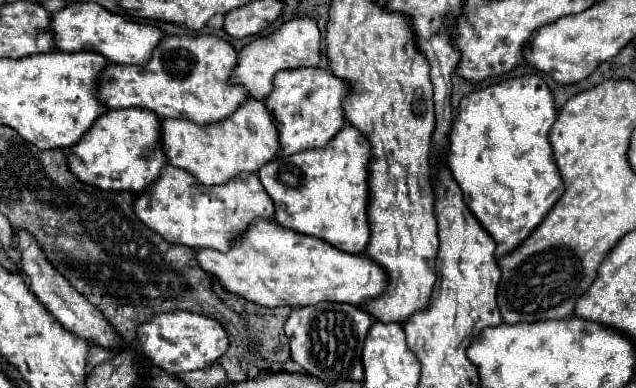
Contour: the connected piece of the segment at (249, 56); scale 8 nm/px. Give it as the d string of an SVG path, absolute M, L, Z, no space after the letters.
M298 17L284 23L274 33L254 39L248 43L238 55L238 67L234 71L236 83L244 85L254 99L266 99L272 93L272 79L282 69L296 69L296 67L318 67L320 63L320 31L316 19L312 17Z

